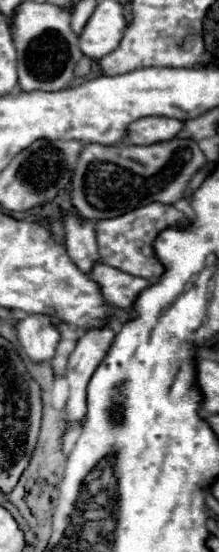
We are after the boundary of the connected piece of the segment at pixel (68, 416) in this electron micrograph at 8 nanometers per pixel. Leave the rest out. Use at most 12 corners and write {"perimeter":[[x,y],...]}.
{"perimeter":[[89,329],[67,365],[65,423],[81,425],[87,383],[115,339]]}

